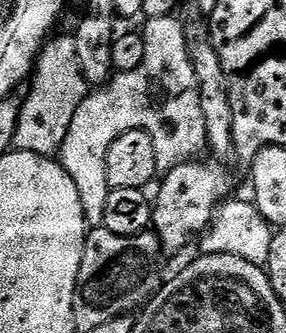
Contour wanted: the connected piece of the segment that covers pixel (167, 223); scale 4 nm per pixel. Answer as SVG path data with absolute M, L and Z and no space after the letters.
M217 161L201 162L180 163L175 169L164 172L160 180L161 188L153 203L151 227L159 237L162 252L181 251L188 245L189 239L196 240L208 231L219 204L228 196L225 194L229 191L229 179L221 168L224 166Z

